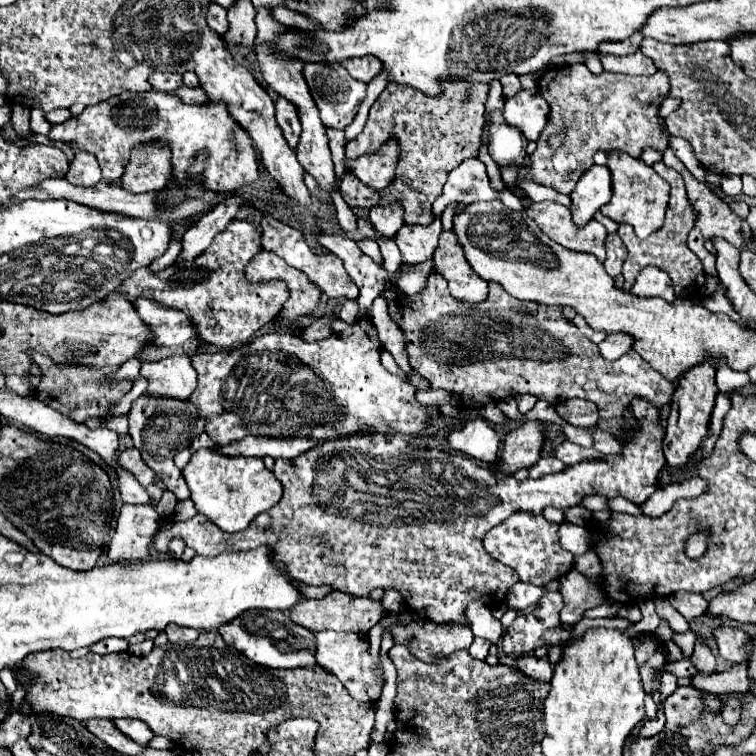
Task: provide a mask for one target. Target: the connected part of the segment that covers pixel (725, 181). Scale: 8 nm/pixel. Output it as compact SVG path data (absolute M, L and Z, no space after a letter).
M734 175L722 177L722 191L726 195L730 195L730 197L740 195L742 193L742 181L740 181L740 177L734 177Z

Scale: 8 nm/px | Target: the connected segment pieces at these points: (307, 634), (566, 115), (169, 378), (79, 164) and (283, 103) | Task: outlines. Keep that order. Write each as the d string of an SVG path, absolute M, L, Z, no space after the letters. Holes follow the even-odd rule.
M252 609L240 613L230 623L218 627L222 639L248 655L254 663L270 669L296 669L296 667L316 667L316 637L302 625L296 625L286 611L272 609Z
M572 65L566 69L550 69L540 77L540 95L550 105L552 117L544 129L538 149L530 157L528 173L540 185L552 187L558 193L568 195L576 185L576 179L592 167L596 151L620 149L640 159L644 149L664 151L670 135L662 127L660 105L670 93L670 81L664 71L656 71L650 77L632 77L622 73L600 73L592 75L586 65ZM558 133L566 133L560 147L550 147L548 139Z
M174 355L156 363L142 363L140 375L144 375L150 385L150 395L188 399L196 389L196 371L186 355Z
M76 147L76 157L74 157L72 165L69 166L65 178L74 185L94 187L102 179L96 157L92 153Z
M280 97L276 103L276 123L280 125L290 149L296 151L296 145L300 139L300 119L298 119L296 107L288 103L284 97Z

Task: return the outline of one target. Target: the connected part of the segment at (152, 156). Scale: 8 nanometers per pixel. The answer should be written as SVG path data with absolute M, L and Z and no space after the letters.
M162 141L138 143L122 175L122 185L132 193L156 191L164 187L164 181L170 175L172 153Z

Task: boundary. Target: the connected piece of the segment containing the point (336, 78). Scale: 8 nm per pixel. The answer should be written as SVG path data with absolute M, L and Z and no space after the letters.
M306 63L304 77L306 77L310 93L316 101L316 107L320 111L320 119L322 119L324 127L346 129L354 121L358 107L366 95L366 83L352 79L340 63Z

